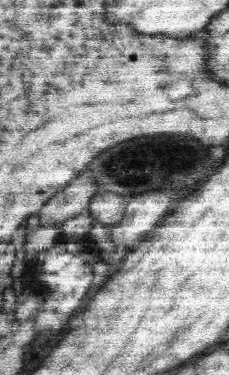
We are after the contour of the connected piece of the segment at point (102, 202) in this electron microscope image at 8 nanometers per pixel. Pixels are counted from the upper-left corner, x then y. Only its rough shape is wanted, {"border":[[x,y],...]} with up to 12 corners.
{"border":[[113,191],[96,194],[88,209],[93,223],[115,225],[128,202]]}

